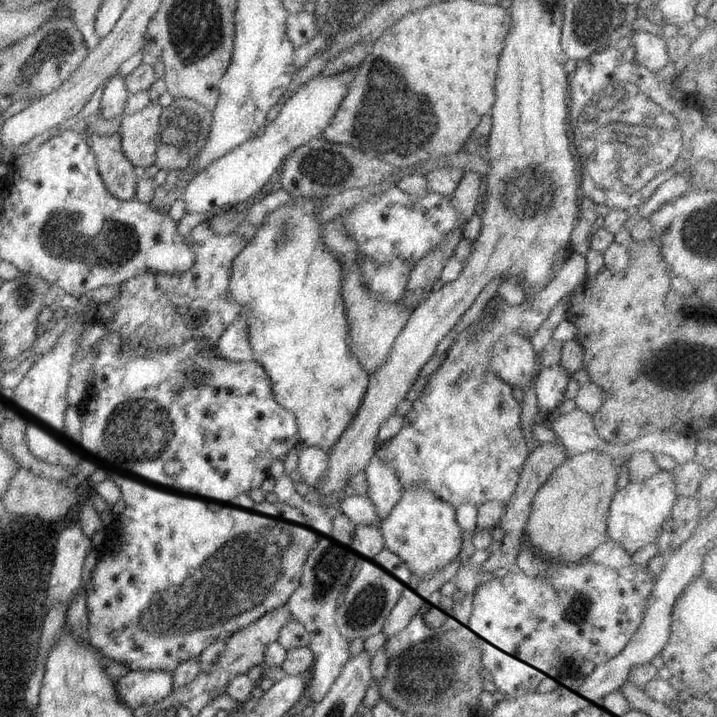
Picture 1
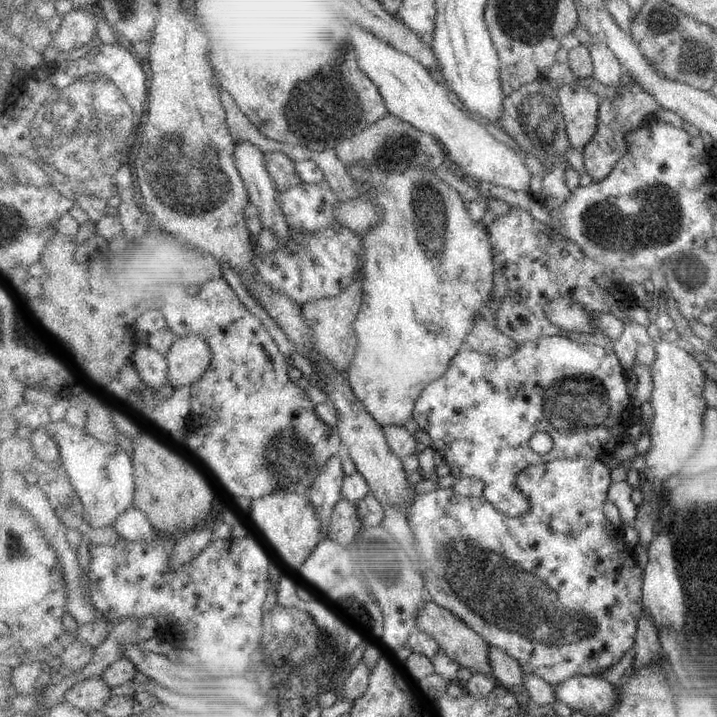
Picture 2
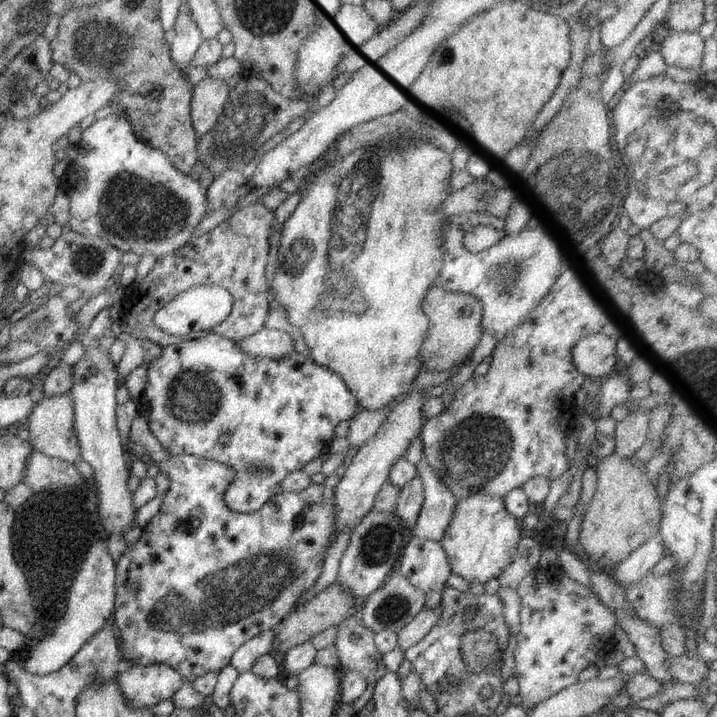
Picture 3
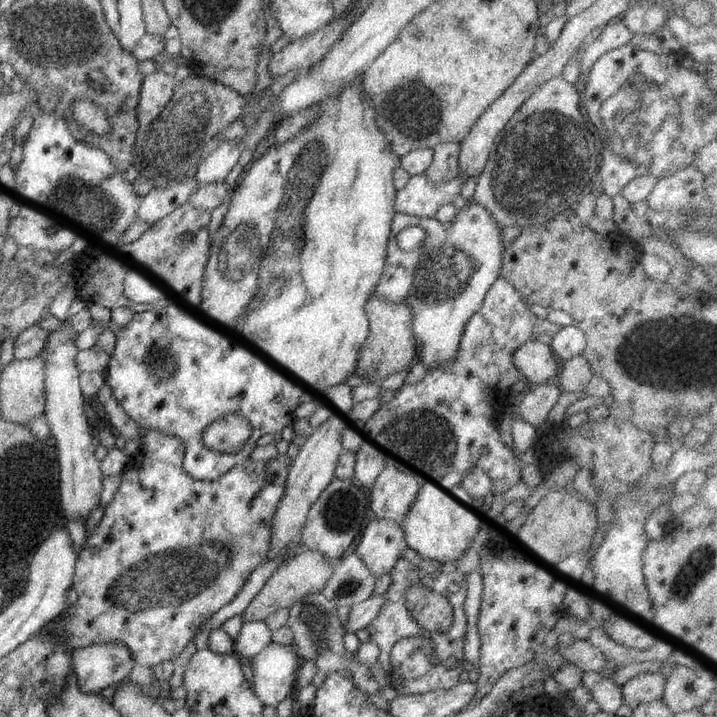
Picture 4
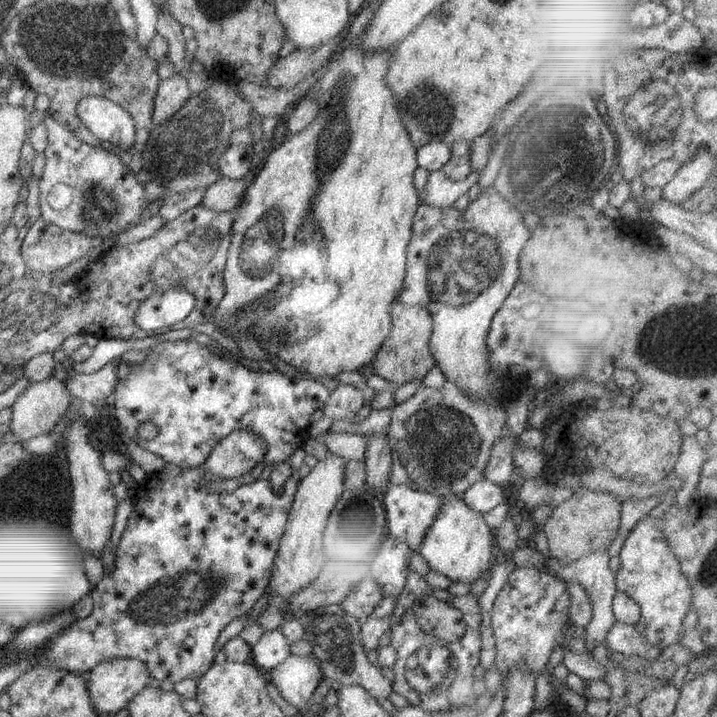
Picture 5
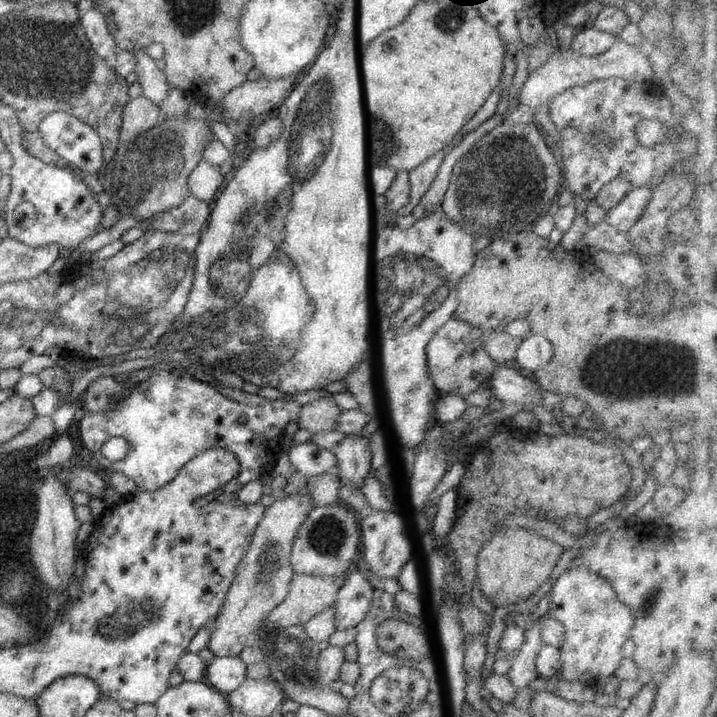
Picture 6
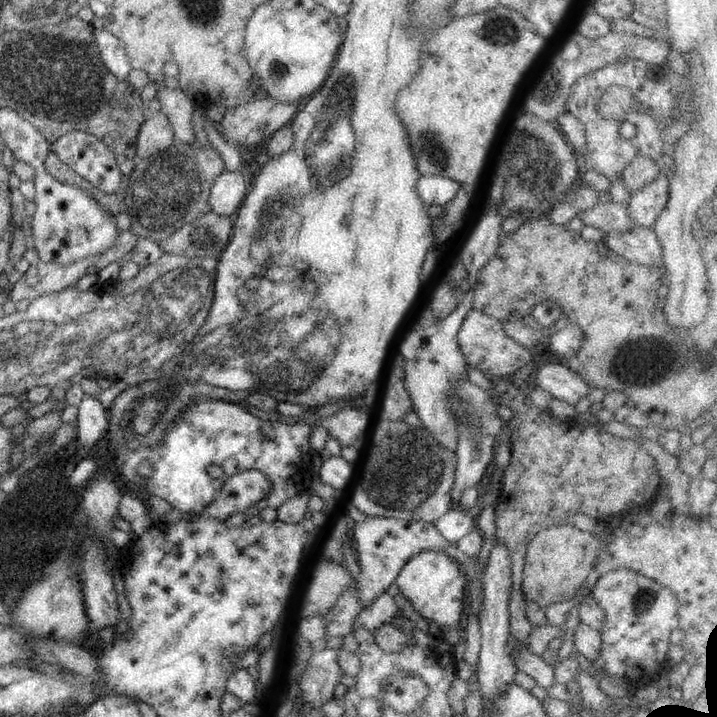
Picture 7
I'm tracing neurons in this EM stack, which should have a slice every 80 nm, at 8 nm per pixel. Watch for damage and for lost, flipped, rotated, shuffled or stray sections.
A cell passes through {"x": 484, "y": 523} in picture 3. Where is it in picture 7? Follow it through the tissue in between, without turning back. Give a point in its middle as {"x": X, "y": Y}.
{"x": 433, "y": 581}

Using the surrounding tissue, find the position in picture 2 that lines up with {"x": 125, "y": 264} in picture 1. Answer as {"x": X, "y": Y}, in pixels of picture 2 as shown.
{"x": 592, "y": 243}

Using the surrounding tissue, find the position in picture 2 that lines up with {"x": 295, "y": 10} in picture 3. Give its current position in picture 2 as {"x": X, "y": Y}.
{"x": 495, "y": 15}

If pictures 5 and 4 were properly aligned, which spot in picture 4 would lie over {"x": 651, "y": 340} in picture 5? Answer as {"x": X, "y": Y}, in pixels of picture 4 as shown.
{"x": 629, "y": 353}

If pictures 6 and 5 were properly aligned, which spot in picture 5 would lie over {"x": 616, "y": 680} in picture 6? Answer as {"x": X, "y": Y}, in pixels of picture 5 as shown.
{"x": 684, "y": 651}

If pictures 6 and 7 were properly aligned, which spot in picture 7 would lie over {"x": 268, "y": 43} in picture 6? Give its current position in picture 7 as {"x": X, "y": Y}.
{"x": 280, "y": 56}

